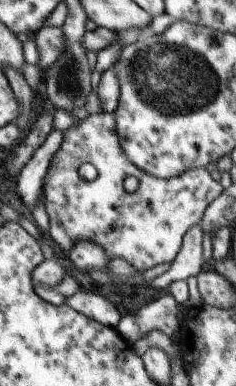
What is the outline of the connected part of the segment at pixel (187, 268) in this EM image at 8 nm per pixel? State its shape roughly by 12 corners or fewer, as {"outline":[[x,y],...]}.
{"outline":[[199,226],[188,229],[181,256],[150,284],[169,290],[204,266]]}

